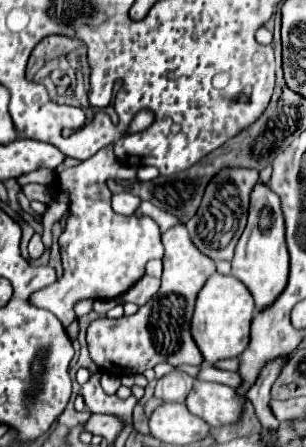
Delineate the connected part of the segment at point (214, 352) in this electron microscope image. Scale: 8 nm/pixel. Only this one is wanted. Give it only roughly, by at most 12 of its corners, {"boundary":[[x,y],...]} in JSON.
{"boundary":[[213,273],[199,291],[193,339],[205,363],[249,345],[253,295]]}

